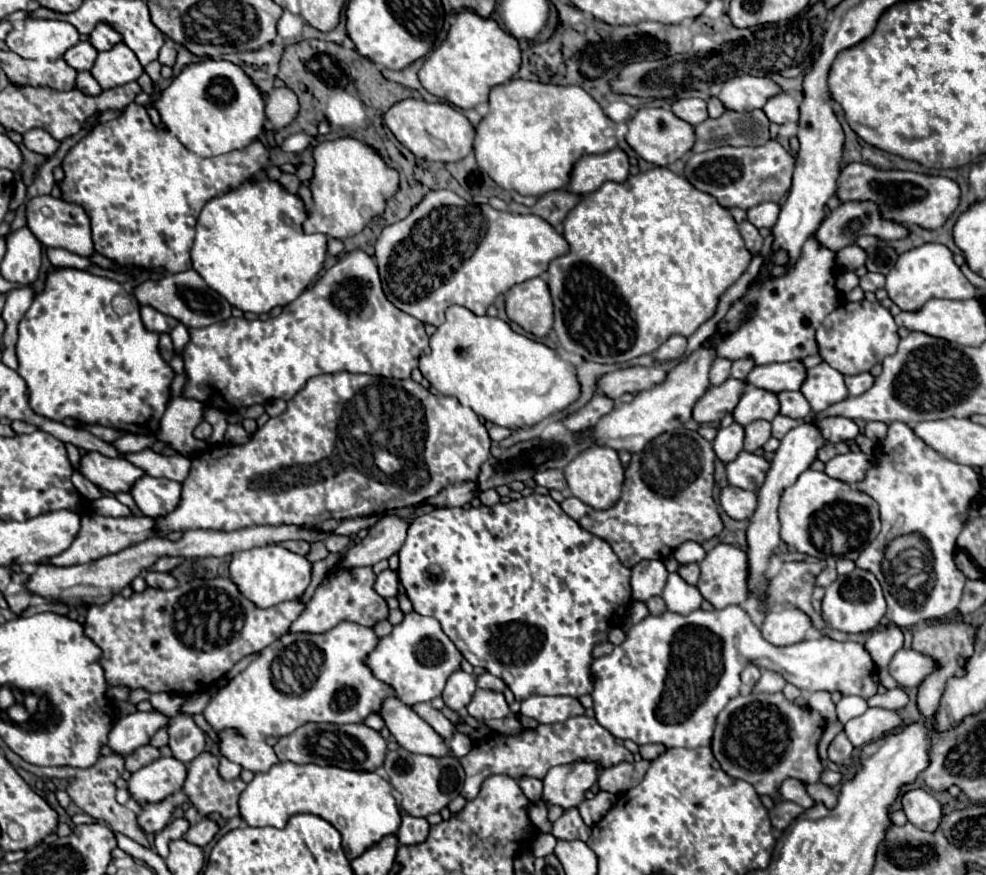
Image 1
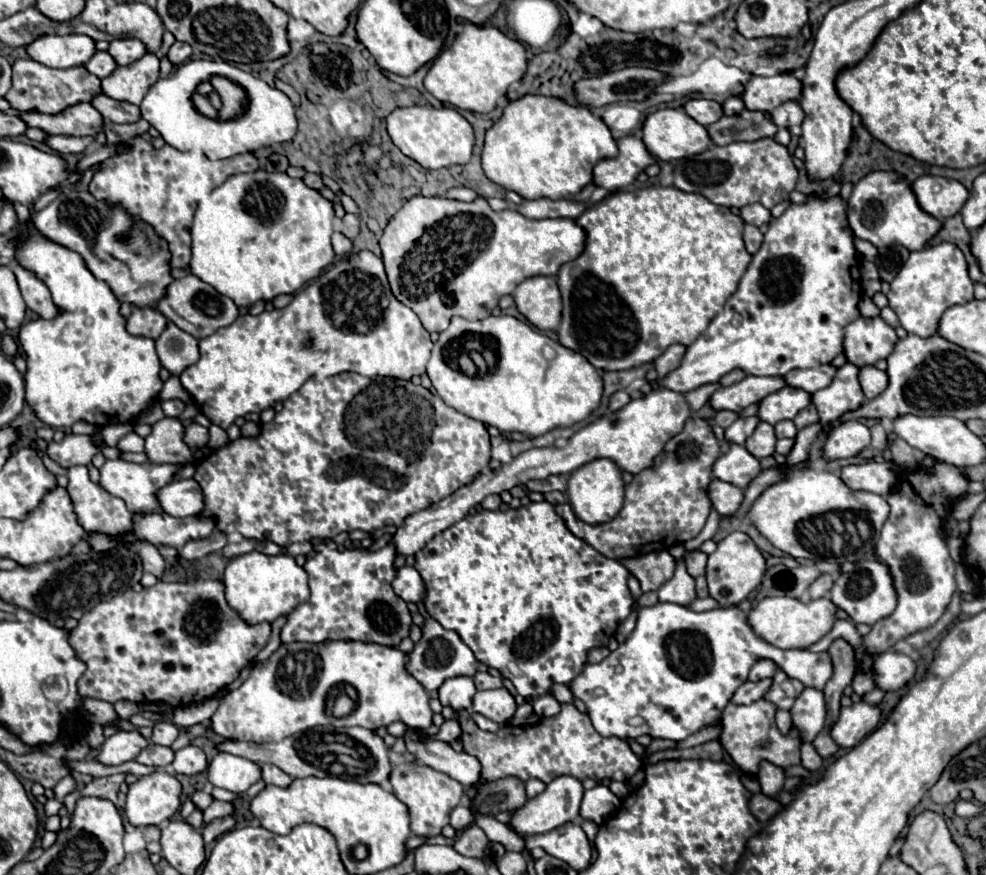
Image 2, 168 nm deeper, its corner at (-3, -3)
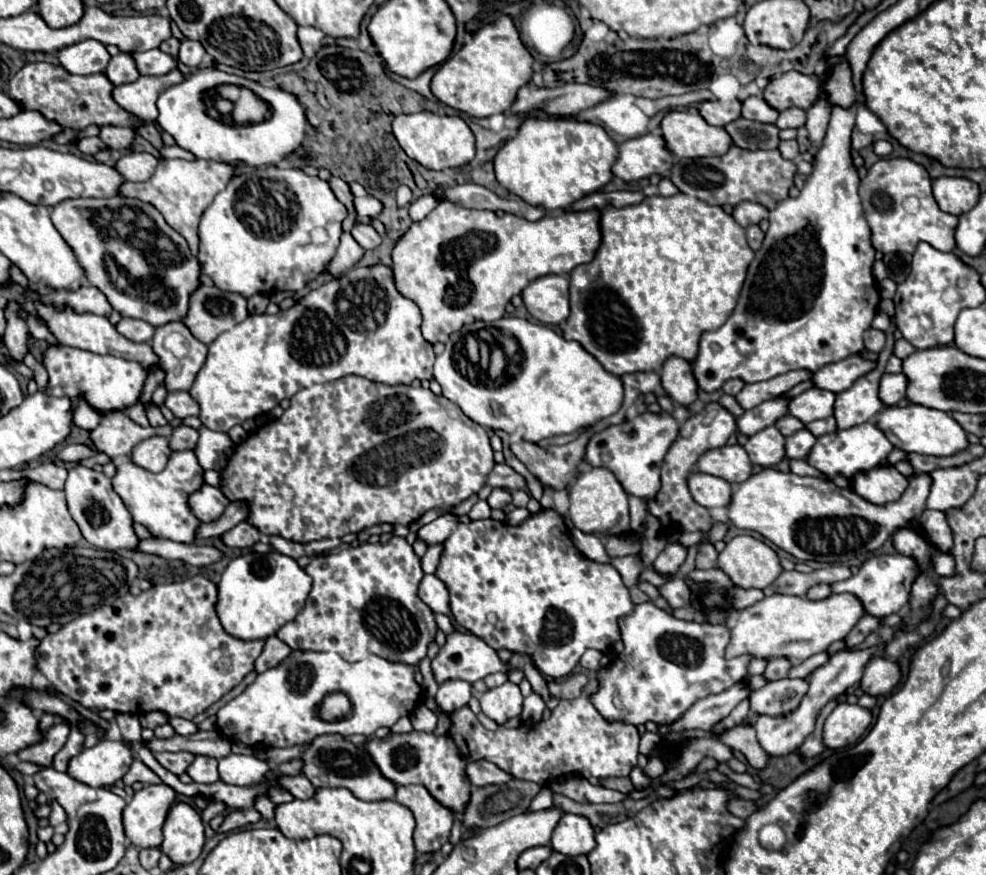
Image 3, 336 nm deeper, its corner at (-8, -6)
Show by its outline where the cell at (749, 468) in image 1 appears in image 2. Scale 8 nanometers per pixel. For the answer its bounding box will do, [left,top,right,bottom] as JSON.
[712,444,762,490]

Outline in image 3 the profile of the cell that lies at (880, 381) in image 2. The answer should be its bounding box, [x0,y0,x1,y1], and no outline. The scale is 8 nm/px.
[879,373,907,405]

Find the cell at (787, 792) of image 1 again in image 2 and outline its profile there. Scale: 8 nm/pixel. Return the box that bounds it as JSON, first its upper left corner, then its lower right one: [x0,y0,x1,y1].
[758,762,786,798]

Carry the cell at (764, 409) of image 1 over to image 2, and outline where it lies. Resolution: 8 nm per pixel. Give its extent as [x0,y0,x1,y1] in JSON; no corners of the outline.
[758,386,810,424]

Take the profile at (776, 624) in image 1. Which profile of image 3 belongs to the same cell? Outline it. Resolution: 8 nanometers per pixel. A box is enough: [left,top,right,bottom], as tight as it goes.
[725,593,865,661]

